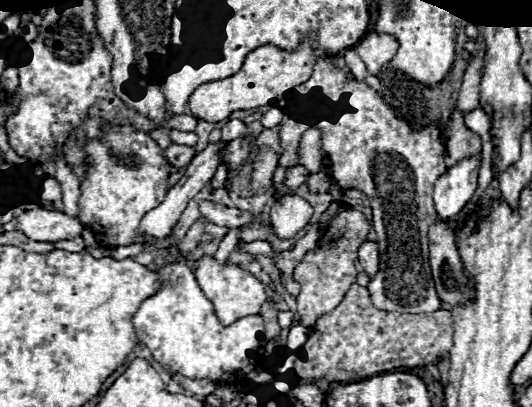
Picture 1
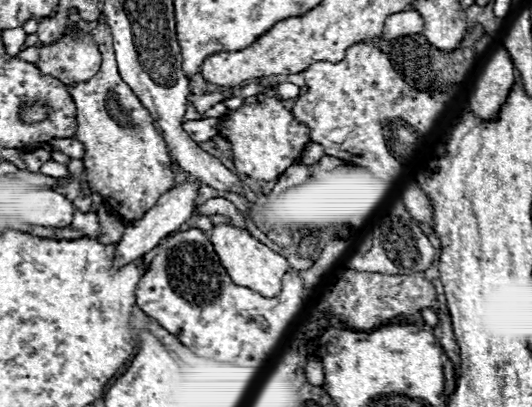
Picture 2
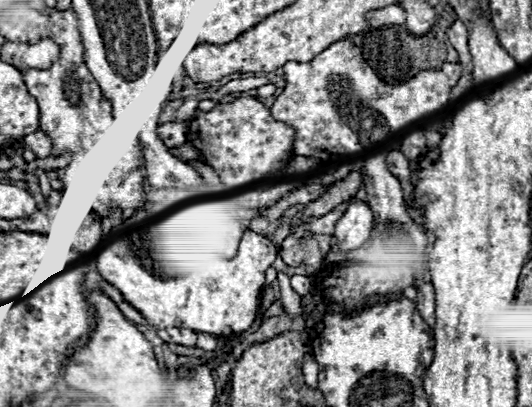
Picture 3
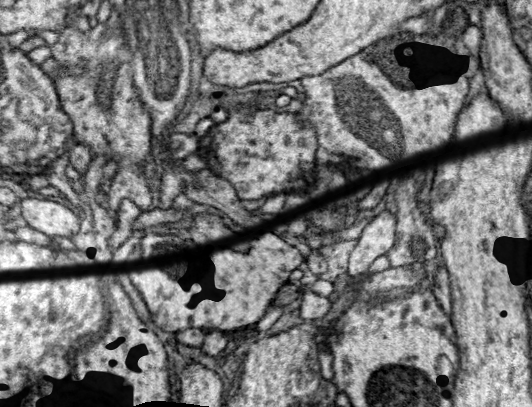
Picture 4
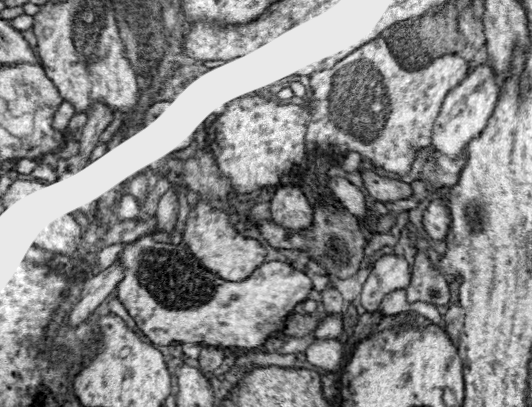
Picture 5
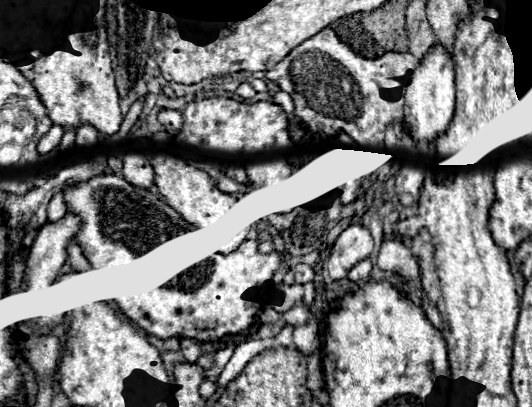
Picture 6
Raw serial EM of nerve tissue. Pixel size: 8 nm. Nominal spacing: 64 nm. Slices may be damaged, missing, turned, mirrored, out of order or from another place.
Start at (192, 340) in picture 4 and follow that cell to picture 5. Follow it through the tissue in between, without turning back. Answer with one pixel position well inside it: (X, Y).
(192, 350)

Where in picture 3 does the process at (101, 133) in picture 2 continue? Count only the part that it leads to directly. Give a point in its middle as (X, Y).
(74, 113)

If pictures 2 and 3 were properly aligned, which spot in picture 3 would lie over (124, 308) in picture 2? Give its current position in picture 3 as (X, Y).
(87, 275)

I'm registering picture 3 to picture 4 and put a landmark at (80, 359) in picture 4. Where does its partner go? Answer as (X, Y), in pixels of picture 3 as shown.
(63, 359)

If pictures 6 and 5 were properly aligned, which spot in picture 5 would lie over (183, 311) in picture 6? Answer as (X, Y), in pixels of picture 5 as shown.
(185, 323)

